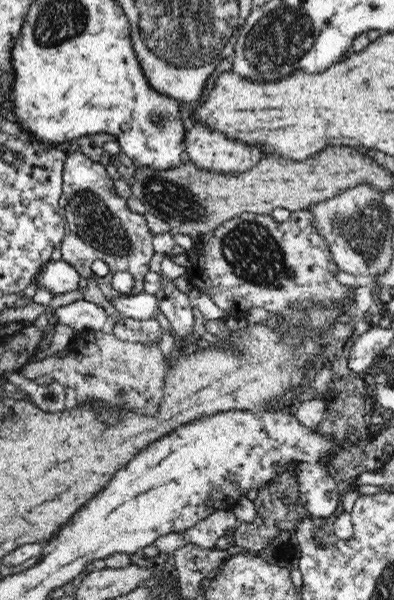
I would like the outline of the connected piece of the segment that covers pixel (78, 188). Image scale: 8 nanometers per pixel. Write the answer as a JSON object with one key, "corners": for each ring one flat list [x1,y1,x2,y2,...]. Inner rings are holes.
{"corners":[[78,150,67,155,62,169,62,195,59,212,66,224,65,236,61,243,61,259,76,268,80,278,94,279,108,300,124,296,112,287,112,275,118,271,128,271,136,280,130,295,145,292,144,278,150,271,150,260,157,252,152,238,151,227,145,215,134,212,114,188,114,179,100,162,90,161],[100,259,109,266,107,276,99,277,92,272,92,263]]}

